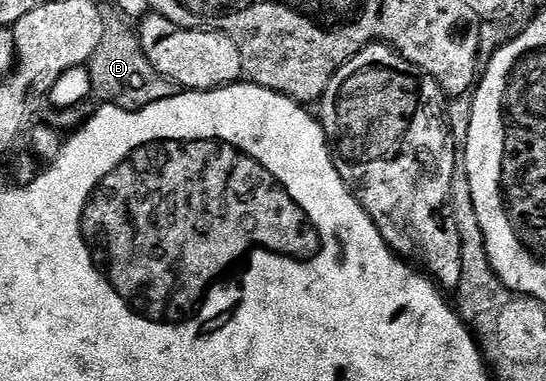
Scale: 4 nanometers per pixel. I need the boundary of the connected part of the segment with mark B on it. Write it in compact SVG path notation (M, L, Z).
M110 22L105 28L99 49L89 58L89 85L94 96L98 95L105 103L114 103L122 112L135 113L150 108L154 103L181 94L183 88L163 77L151 65L143 53L141 40L136 30L128 31L121 23Z

